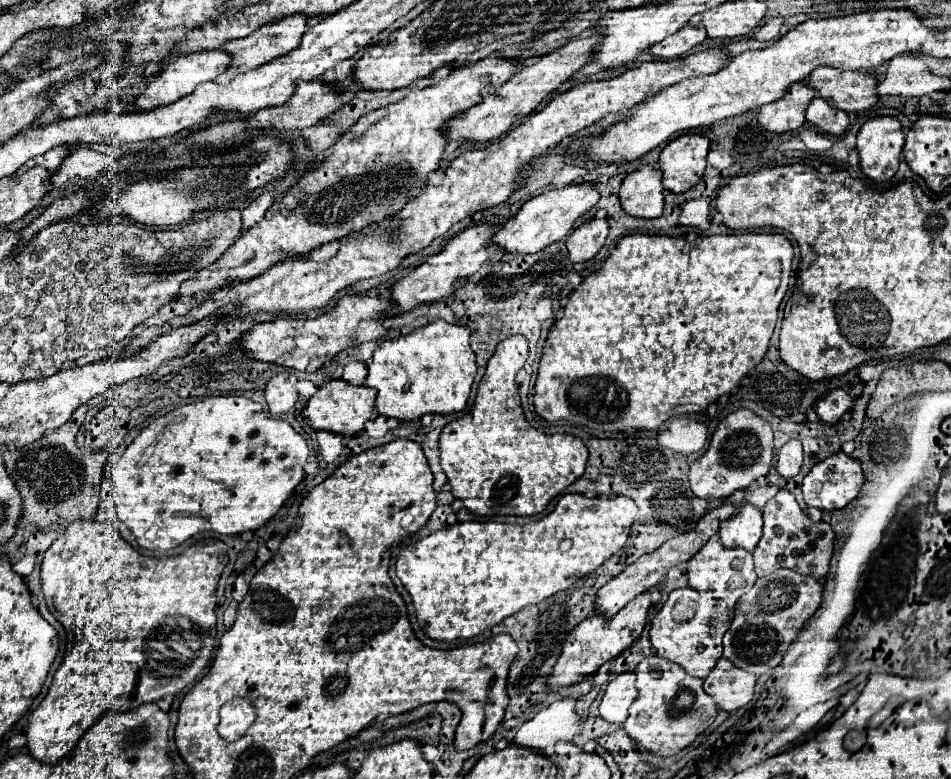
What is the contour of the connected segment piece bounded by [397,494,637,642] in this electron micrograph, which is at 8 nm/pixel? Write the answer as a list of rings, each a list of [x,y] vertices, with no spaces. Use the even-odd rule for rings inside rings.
[[[563,494],[553,512],[543,520],[517,526],[499,522],[457,522],[449,528],[437,530],[419,542],[403,548],[397,556],[397,576],[413,598],[419,626],[433,640],[465,640],[499,624],[503,618],[519,612],[525,606],[567,590],[583,576],[597,570],[607,558],[619,552],[635,520],[637,506],[627,496],[597,496]]]

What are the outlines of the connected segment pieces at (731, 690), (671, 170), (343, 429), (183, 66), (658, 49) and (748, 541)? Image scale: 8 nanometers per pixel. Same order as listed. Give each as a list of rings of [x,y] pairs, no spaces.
[[[721,658],[703,680],[703,688],[711,698],[715,698],[721,710],[733,712],[753,698],[756,680],[757,677],[753,674],[741,672],[741,668],[735,668],[729,664],[729,660]]]
[[[683,134],[671,140],[659,156],[663,188],[679,194],[695,186],[703,176],[707,152],[709,140],[701,134]]]
[[[331,380],[321,386],[305,406],[305,418],[309,418],[313,430],[329,430],[335,434],[357,434],[369,420],[375,406],[375,390],[367,386],[351,386],[345,380]]]
[[[205,50],[205,52],[193,52],[193,54],[181,54],[177,58],[173,58],[171,62],[165,64],[163,72],[151,80],[147,84],[147,88],[137,96],[135,104],[139,110],[147,110],[147,108],[157,108],[157,106],[167,106],[171,102],[177,102],[179,98],[191,94],[199,84],[215,80],[219,74],[223,74],[229,64],[231,64],[233,56],[225,50]]]
[[[687,24],[685,28],[681,28],[681,32],[675,32],[673,36],[667,36],[665,40],[653,44],[651,52],[659,58],[673,60],[673,58],[679,58],[679,56],[687,54],[693,46],[701,44],[705,38],[707,38],[705,28],[695,28],[695,26]]]
[[[745,504],[737,512],[737,516],[733,516],[721,526],[719,530],[721,544],[725,548],[743,548],[753,552],[761,538],[761,528],[763,528],[761,510],[753,508],[751,504]]]

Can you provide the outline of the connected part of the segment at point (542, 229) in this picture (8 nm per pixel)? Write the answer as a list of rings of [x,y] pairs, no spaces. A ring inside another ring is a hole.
[[[583,182],[583,184],[571,184],[565,188],[555,188],[547,190],[531,200],[527,200],[517,216],[507,220],[503,228],[495,234],[493,242],[503,246],[507,252],[521,252],[521,254],[533,254],[543,250],[545,246],[561,240],[567,236],[567,232],[573,228],[575,220],[583,214],[587,214],[597,202],[601,194],[593,182]]]

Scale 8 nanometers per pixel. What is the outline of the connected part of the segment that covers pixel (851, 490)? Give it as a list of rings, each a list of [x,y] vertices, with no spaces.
[[[837,452],[821,462],[817,462],[811,472],[803,478],[803,496],[805,496],[805,504],[807,506],[815,506],[819,510],[839,510],[843,506],[847,506],[861,490],[861,484],[863,484],[863,470],[861,470],[861,464],[843,454],[843,452]]]

